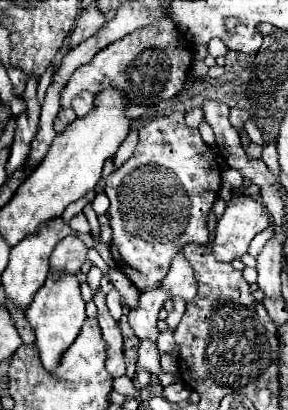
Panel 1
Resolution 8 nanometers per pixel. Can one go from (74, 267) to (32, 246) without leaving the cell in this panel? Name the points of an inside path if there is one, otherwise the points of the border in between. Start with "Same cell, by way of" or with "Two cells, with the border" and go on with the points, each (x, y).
Two cells, with the border (50, 271), (49, 260), (56, 245), (68, 235), (78, 235)

